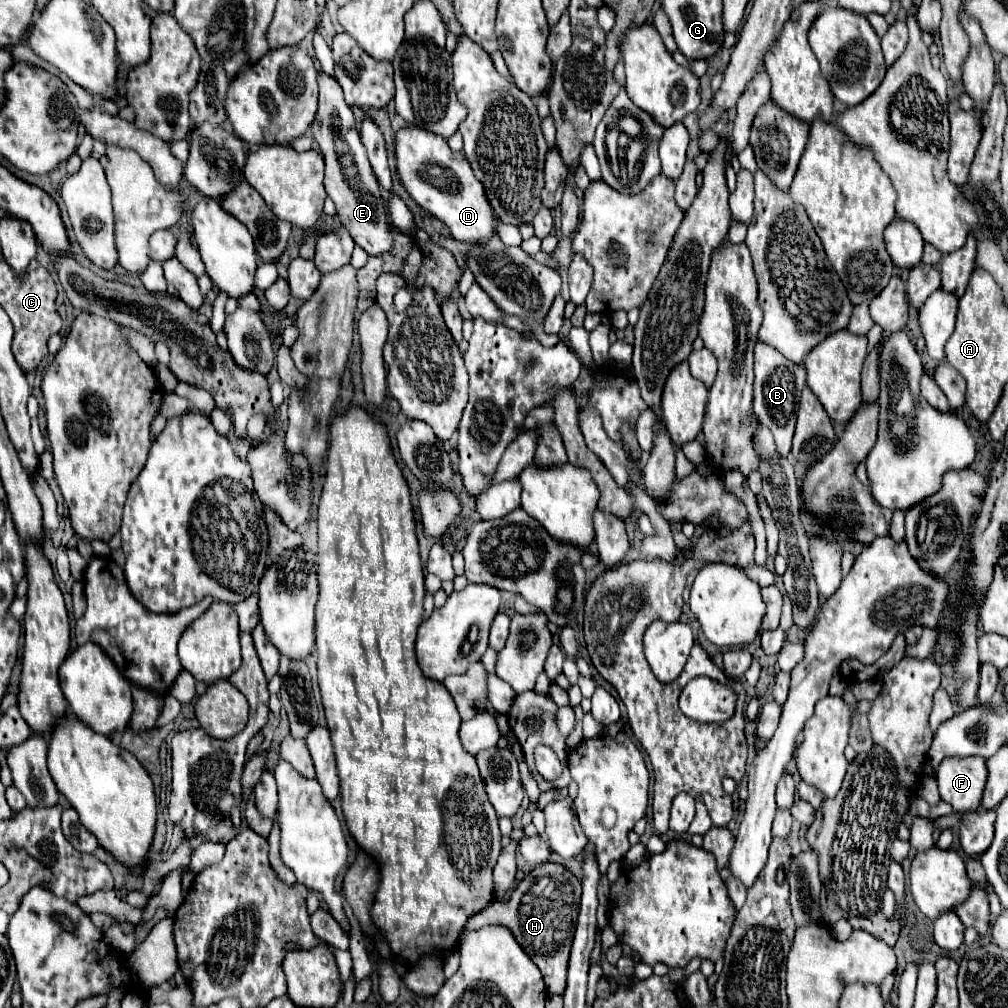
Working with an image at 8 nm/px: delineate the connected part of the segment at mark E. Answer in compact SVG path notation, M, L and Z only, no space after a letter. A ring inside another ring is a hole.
M319 73L319 111L311 125L311 133L325 157L325 191L337 207L341 225L369 255L391 253L395 239L387 219L385 199L381 197L381 189L361 143L355 115L345 103L339 83L325 73Z

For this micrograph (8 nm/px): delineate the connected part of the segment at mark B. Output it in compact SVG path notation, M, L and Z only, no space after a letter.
M757 341L755 345L755 401L753 409L763 427L767 427L775 437L775 447L781 457L791 453L791 437L797 421L799 395L805 385L805 367L803 363L791 363L771 345Z

